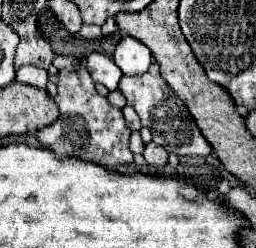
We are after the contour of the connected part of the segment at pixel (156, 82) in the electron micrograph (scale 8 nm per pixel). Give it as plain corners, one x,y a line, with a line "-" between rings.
154,62
146,74
140,76
122,76
120,92
126,96
128,104
134,106
142,124
146,124
152,132
152,140
204,140
198,130
194,118
190,116
184,102
168,88
168,84
160,76
160,68

